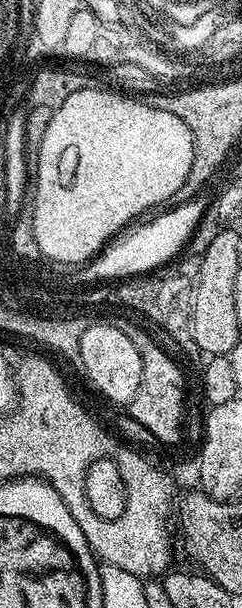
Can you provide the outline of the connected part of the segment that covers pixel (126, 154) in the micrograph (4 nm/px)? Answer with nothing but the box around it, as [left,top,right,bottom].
[34,87,190,267]

